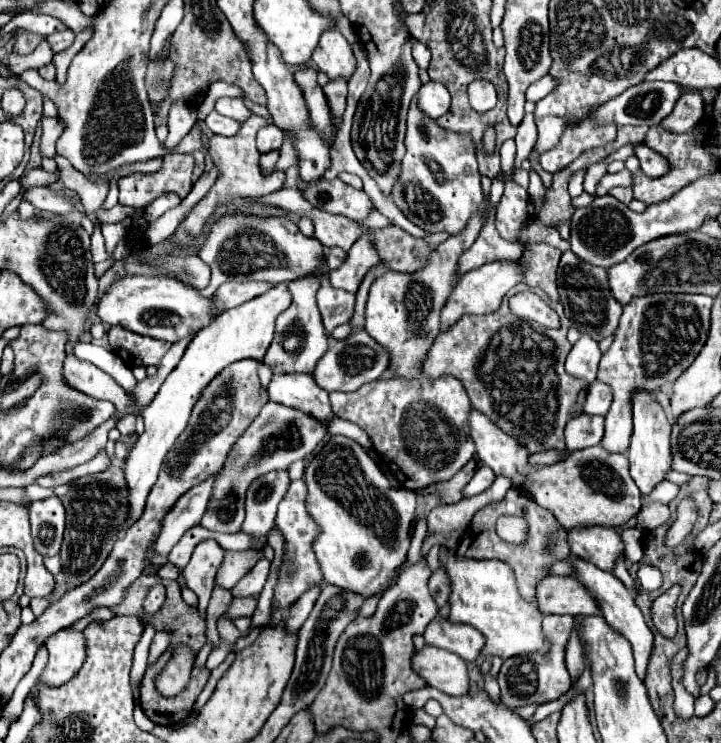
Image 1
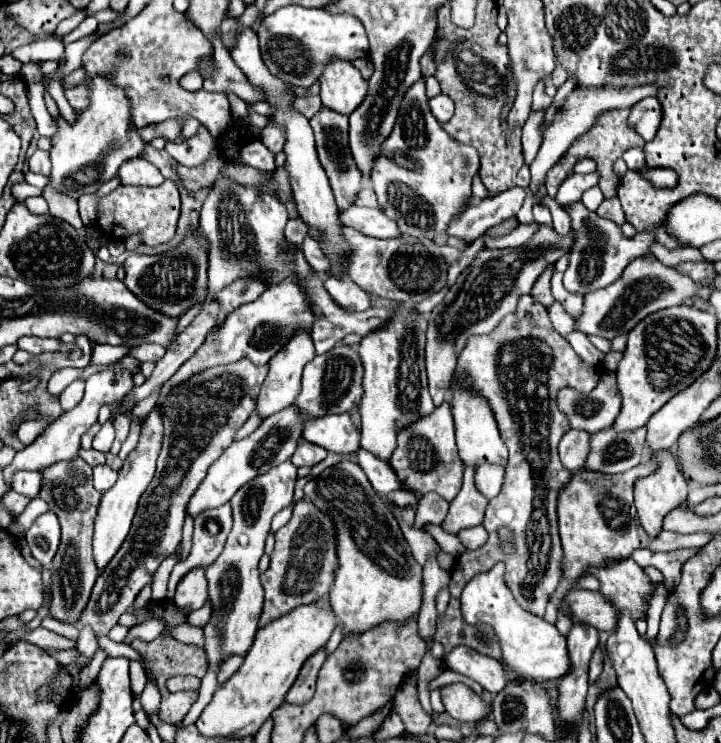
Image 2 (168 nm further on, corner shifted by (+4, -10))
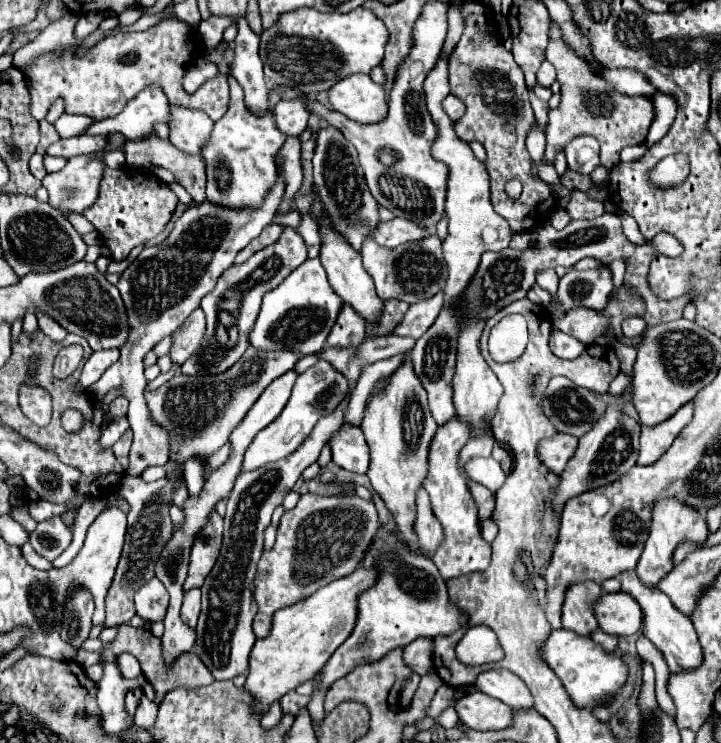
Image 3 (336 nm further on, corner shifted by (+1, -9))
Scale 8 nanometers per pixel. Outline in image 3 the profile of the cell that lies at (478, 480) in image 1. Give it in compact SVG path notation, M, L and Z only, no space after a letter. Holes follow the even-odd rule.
M482 458L482 460L472 460L468 464L468 474L480 482L482 486L490 488L492 492L496 492L502 484L504 484L504 470L500 466L500 462L496 462L494 458Z

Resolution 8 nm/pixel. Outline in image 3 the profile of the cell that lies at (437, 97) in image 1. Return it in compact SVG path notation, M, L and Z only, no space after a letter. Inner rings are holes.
M446 96L444 98L444 102L442 102L442 108L444 108L444 112L452 118L452 120L458 120L458 118L462 118L464 116L464 104L462 104L462 100L460 98L456 98L456 96Z

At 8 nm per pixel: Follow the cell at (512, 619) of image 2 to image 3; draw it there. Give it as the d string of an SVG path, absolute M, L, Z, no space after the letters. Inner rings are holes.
M564 628L552 630L550 636L544 640L544 644L538 648L538 654L542 662L550 670L554 670L556 676L564 682L566 692L580 708L592 708L596 704L606 702L622 688L628 676L628 668L618 656L604 654L604 650L592 638L582 638L576 632L570 632Z

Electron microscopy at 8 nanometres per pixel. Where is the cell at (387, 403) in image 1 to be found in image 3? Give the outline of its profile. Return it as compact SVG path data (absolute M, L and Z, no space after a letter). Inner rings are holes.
M450 418L444 426L438 426L432 438L432 446L428 450L428 474L424 478L424 488L430 494L434 514L444 526L444 534L446 534L446 540L442 542L442 546L436 552L436 558L432 560L438 566L440 576L444 580L450 580L454 576L464 576L470 572L478 572L478 570L486 570L490 564L490 556L492 556L490 544L482 540L476 504L468 492L466 478L458 472L458 466L456 466L458 452L466 442L468 442L466 424L462 424L458 418Z

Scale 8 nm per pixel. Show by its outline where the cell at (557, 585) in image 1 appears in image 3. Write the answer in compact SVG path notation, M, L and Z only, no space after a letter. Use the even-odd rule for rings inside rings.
M626 592L602 594L596 602L596 620L612 636L630 636L642 626L642 612L636 600Z

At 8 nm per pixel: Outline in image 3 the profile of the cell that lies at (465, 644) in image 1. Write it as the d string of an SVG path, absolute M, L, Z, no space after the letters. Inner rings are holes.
M504 668L480 672L476 678L476 688L492 698L502 700L510 708L532 708L532 694L528 692L526 684Z

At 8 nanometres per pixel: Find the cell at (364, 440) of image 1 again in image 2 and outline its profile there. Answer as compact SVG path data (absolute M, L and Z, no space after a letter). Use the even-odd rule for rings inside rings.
M357 451L357 461L363 467L363 471L367 473L367 479L371 481L373 489L381 495L387 495L395 489L401 487L401 481L397 479L395 471L391 469L391 465L381 463L379 459L373 459L373 455L369 455L367 451Z

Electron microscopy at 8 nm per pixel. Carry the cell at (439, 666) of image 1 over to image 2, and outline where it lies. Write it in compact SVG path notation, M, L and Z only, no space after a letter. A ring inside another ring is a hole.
M463 683L443 687L441 695L443 695L441 699L443 699L445 711L461 723L471 723L471 721L477 723L491 713L491 705L485 703L479 695L475 695Z

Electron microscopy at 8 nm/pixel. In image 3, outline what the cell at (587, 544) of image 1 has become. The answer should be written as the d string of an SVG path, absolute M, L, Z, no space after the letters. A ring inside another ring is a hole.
M628 570L628 572L620 574L620 584L622 584L622 592L636 598L636 602L640 604L642 632L664 654L668 668L672 672L676 672L676 670L700 666L702 648L700 648L700 642L698 642L698 636L696 636L696 630L694 630L690 618L686 614L680 614L680 610L676 610L676 606L672 606L672 602L668 602L668 596L660 588L644 586L644 582L640 582L636 570Z

